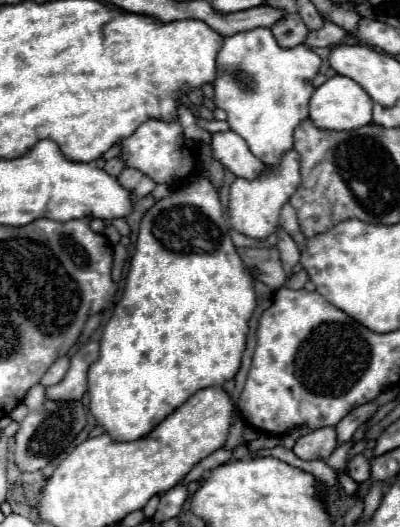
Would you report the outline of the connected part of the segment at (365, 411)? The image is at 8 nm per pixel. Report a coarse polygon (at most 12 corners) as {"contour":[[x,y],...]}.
{"contour":[[374,403],[356,407],[336,425],[338,445],[350,441],[370,415]]}

